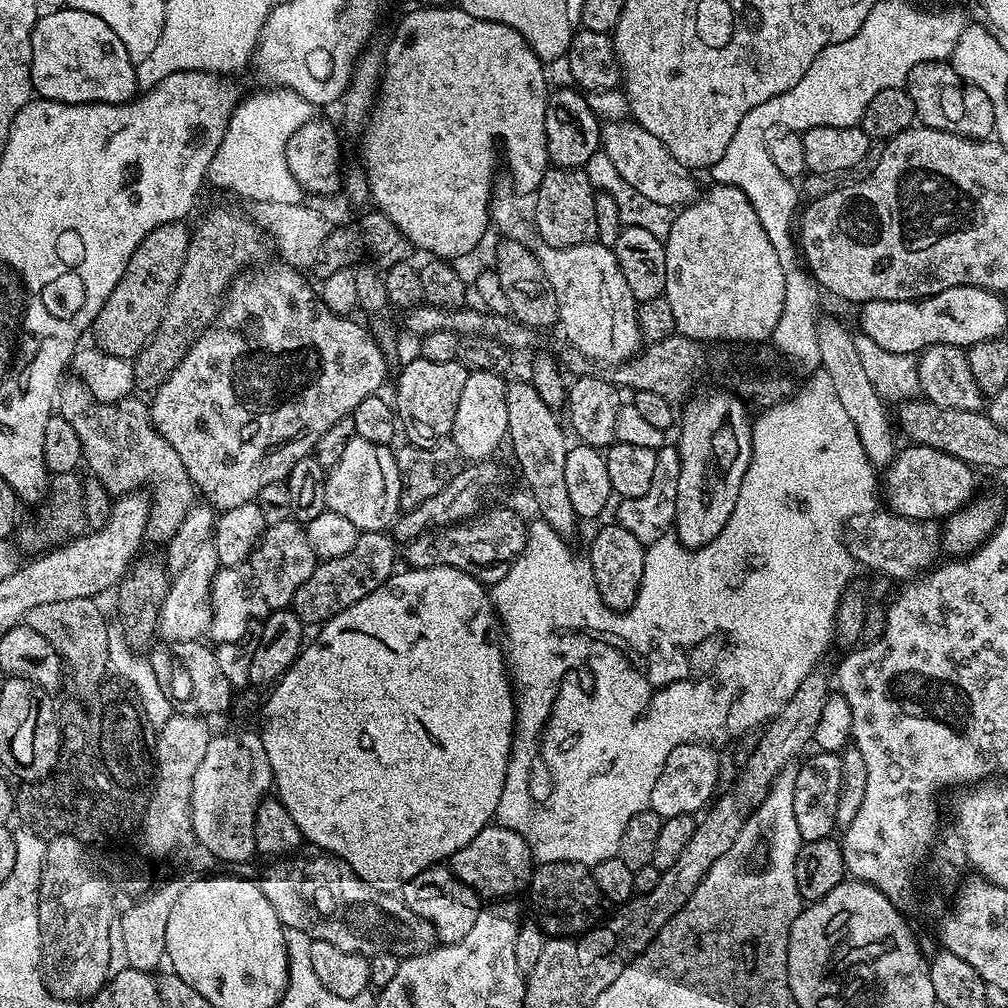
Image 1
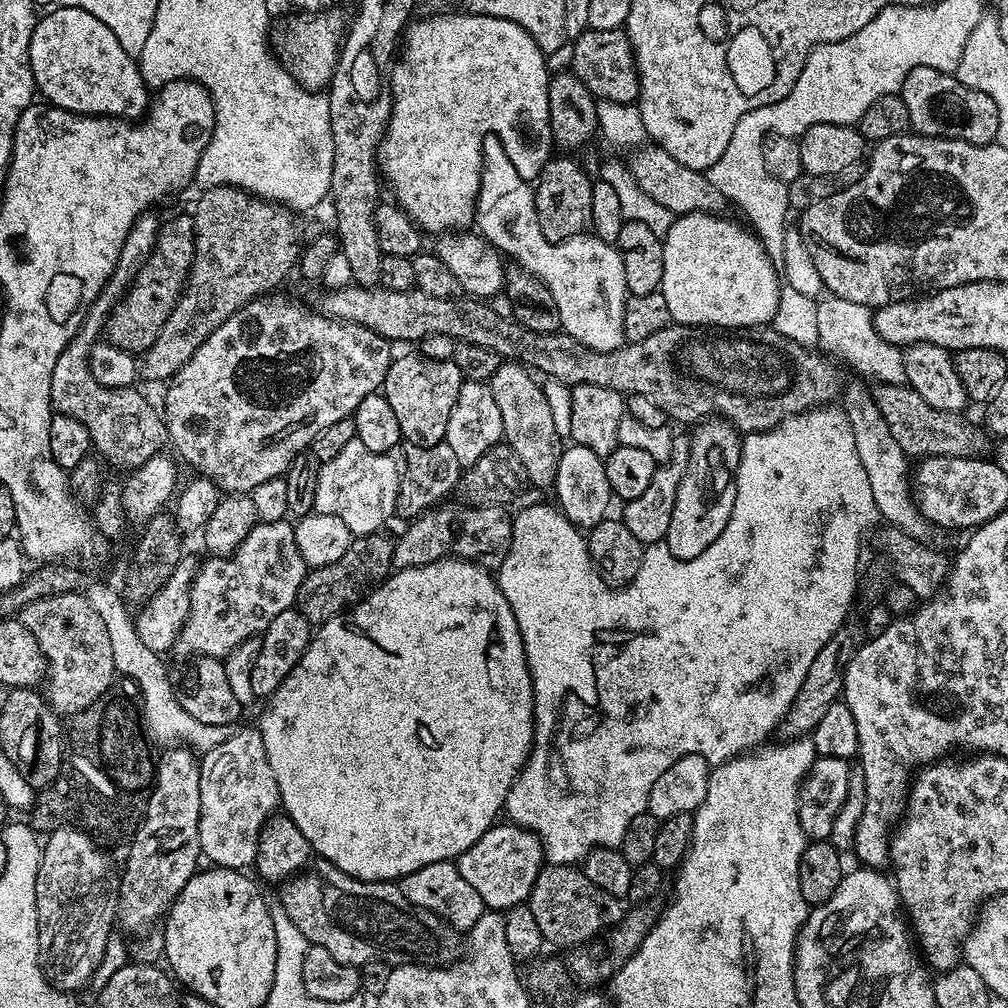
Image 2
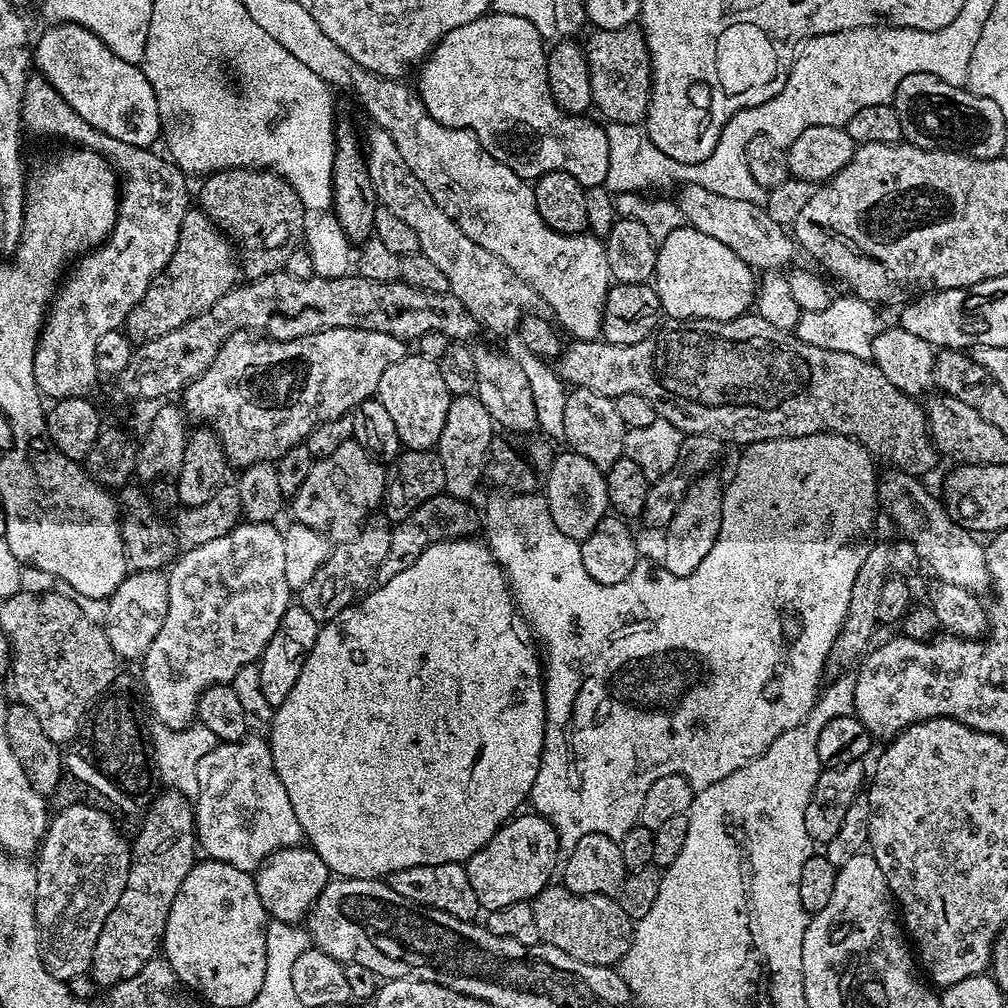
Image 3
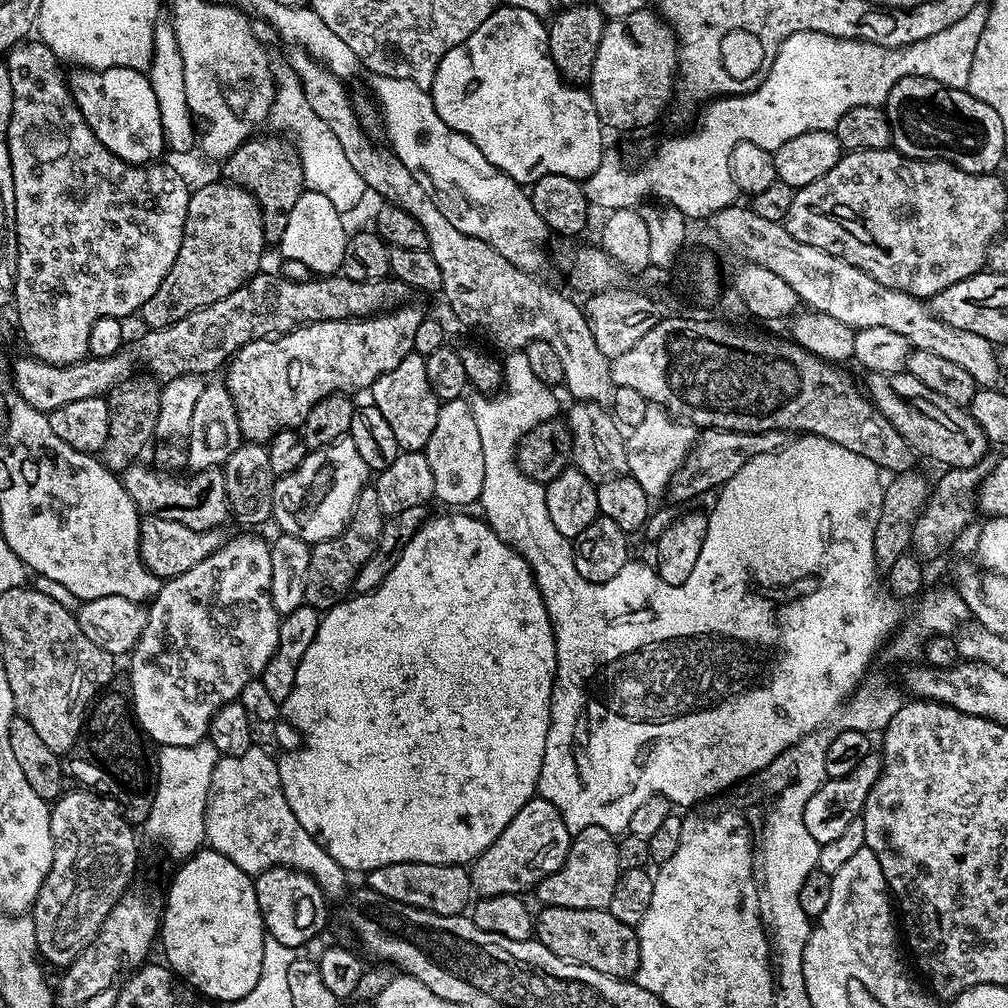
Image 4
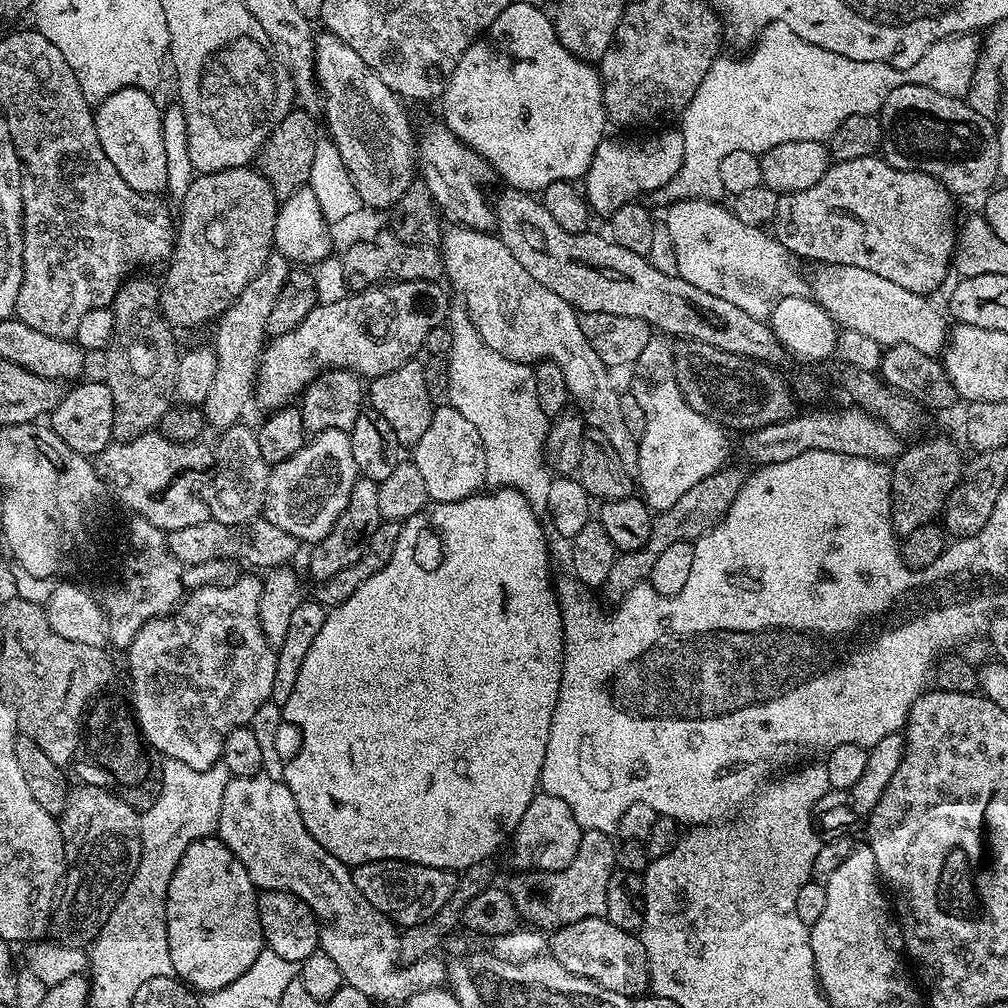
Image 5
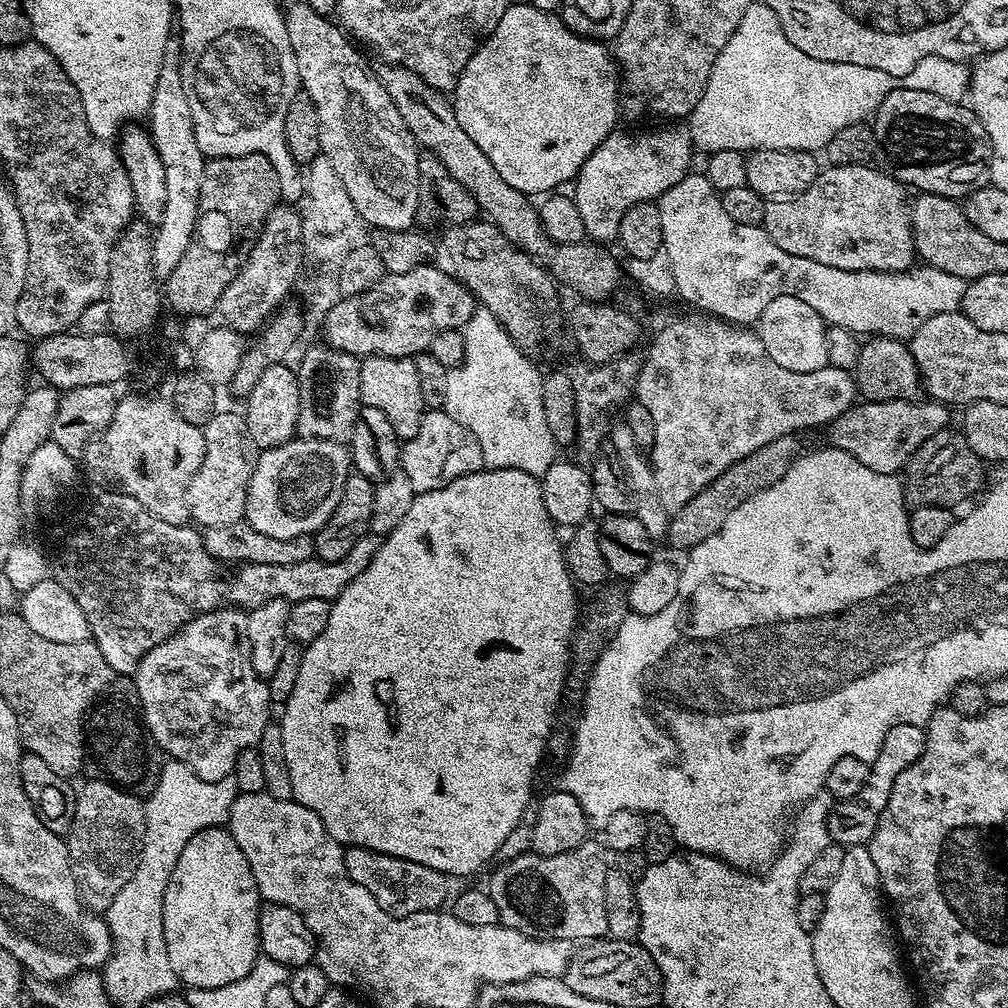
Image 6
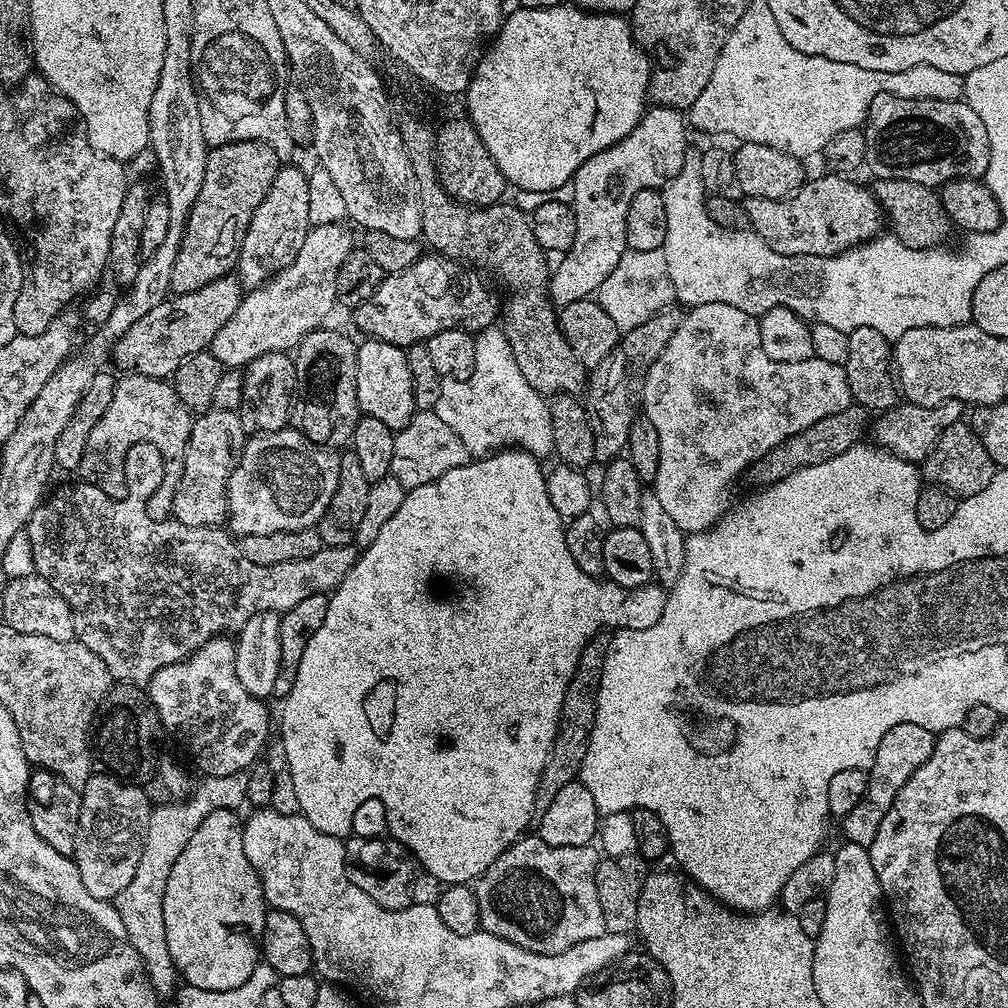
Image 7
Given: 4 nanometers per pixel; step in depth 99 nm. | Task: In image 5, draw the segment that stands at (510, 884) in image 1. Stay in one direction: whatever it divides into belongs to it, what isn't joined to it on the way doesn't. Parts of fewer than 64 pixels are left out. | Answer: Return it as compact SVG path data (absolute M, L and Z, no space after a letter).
M540 790L536 797L526 806L526 814L518 822L516 831L510 837L512 844L512 864L520 872L557 872L570 862L574 862L574 854L578 854L581 826L578 818L570 811L570 806L562 802L562 798L554 798L554 794Z

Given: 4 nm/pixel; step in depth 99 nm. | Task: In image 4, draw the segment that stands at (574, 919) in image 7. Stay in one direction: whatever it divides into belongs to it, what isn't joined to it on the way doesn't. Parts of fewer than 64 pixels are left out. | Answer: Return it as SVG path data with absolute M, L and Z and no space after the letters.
M586 826L586 830L573 835L572 845L566 854L566 862L554 874L542 878L542 882L534 889L534 895L546 908L554 906L564 906L574 910L607 908L621 871L617 837L602 830L602 826Z

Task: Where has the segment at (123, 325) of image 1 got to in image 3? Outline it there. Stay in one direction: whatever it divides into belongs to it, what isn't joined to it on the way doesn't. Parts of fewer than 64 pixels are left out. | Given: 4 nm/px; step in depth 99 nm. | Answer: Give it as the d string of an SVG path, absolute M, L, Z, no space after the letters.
M189 207L186 218L182 218L182 230L178 234L178 246L170 258L170 262L156 275L150 290L142 294L142 302L130 310L126 321L126 331L136 344L145 344L147 340L162 338L162 334L170 334L170 330L178 330L186 321L200 312L204 312L218 298L225 296L231 288L235 288L242 276L242 264L238 259L237 249L233 241L212 221L199 207Z

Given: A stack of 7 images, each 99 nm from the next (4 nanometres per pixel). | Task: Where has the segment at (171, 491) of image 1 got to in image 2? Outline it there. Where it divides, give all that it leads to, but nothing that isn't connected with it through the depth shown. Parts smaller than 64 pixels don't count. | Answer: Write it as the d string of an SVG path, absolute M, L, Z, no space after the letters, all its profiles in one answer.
M145 214L136 219L136 224L130 230L126 242L122 246L122 254L118 258L112 276L106 282L104 291L96 299L87 316L80 324L80 331L76 337L58 354L58 362L54 362L54 374L50 378L50 398L52 407L59 415L78 418L86 426L92 439L92 447L105 461L109 460L116 468L131 470L142 466L150 458L154 458L161 451L160 448L168 440L168 430L164 426L164 417L159 411L152 409L152 404L131 388L107 388L90 374L88 355L92 345L97 343L96 336L105 331L108 314L117 300L124 295L125 290L132 284L138 270L150 258L156 245L156 236L160 233L161 217Z

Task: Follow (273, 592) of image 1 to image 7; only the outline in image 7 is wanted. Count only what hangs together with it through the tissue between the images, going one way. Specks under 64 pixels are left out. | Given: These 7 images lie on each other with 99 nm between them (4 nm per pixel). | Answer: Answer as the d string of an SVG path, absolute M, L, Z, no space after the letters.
M227 635L215 636L178 664L162 666L162 670L148 681L146 691L156 708L160 728L168 731L188 751L189 758L204 771L205 777L238 774L251 768L257 763L259 756L256 755L259 752L261 755L269 743L268 708L264 705L267 703L261 697L246 694L242 682L238 682L236 645Z

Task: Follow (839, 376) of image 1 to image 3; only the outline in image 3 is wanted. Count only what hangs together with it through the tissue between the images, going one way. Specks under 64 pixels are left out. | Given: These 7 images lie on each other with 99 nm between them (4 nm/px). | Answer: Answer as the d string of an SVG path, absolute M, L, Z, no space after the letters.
M888 470L878 480L878 504L890 519L896 523L896 528L903 539L910 541L921 565L927 567L937 577L941 584L962 586L968 592L987 593L990 588L988 579L988 556L983 543L979 544L977 537L962 527L954 518L950 518L947 508L939 499L936 500L924 489L923 479L911 476L905 472Z

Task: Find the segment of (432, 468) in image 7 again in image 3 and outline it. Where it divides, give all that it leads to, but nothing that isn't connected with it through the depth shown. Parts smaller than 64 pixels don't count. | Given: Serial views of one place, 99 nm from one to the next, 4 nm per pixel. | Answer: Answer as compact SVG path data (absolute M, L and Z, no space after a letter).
M469 394L452 397L452 405L446 414L446 426L442 426L438 445L444 471L444 492L447 495L459 500L472 498L476 492L476 483L484 476L484 465L490 455L493 435L494 421L477 396Z

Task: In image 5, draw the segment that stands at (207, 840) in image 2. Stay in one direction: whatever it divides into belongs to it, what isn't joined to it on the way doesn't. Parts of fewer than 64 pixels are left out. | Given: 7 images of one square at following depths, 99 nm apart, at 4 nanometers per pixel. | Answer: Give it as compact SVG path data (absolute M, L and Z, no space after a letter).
M263 774L232 776L226 786L226 794L222 794L218 835L220 841L234 854L234 858L238 858L242 866L246 866L246 874L250 874L257 889L266 892L289 892L302 902L306 902L306 906L310 906L320 927L319 951L330 954L330 959L336 963L338 970L342 970L345 985L360 990L373 1002L380 1000L399 1002L424 988L439 988L445 983L445 965L443 963L440 965L435 955L415 962L409 968L398 966L400 937L397 925L378 910L374 910L374 906L370 906L366 898L362 898L358 886L354 886L349 865L334 858L334 854L326 851L312 837L310 830L306 830L306 822L302 822L298 802L291 790L284 785L283 780L275 780Z

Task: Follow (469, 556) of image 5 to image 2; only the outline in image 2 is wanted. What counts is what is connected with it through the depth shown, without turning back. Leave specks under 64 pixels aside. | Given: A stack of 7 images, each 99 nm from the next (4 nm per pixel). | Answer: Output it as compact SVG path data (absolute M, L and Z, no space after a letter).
M445 558L438 562L430 562L426 566L393 571L383 584L379 584L377 588L372 590L370 595L352 605L347 612L339 612L337 616L330 618L325 624L321 624L315 629L313 638L308 643L306 654L302 654L298 666L294 666L294 670L290 670L290 674L286 674L282 686L278 686L278 690L274 690L274 694L267 697L265 704L268 705L265 706L264 713L260 716L258 731L262 738L262 746L266 746L266 758L270 758L270 770L274 770L274 778L278 782L283 811L292 819L294 826L298 826L298 830L302 830L302 834L306 834L312 851L317 857L325 856L333 864L331 867L335 871L345 872L347 876L352 876L356 880L369 882L373 880L398 882L406 874L414 874L414 870L422 870L422 866L430 866L430 862L455 861L466 850L470 850L470 846L474 846L474 842L478 842L478 838L482 838L482 834L486 834L486 830L497 823L499 816L496 815L501 815L504 812L506 798L528 760L534 738L534 690L532 689L526 654L522 646L522 634L518 630L514 610L510 610L510 602L506 602L497 577L475 560Z

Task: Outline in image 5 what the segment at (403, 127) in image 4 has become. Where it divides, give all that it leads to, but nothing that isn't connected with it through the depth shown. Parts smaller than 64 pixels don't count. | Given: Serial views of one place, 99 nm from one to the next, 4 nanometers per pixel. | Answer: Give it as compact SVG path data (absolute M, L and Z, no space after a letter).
M436 122L424 133L419 133L418 172L436 199L436 207L457 225L491 233L494 228L494 211L490 200L484 197L480 189L480 183L484 180L483 171L485 169L478 163L477 157L443 123Z

